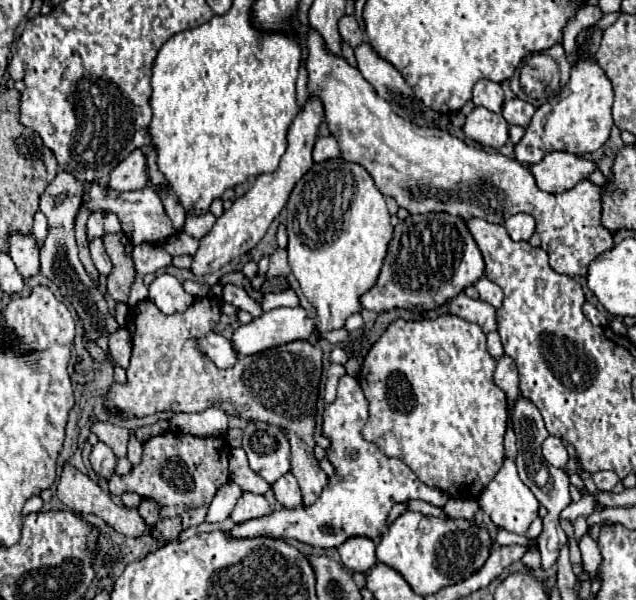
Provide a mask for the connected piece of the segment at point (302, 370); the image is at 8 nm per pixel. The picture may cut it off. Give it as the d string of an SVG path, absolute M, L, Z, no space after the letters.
M201 298L183 314L171 316L163 314L151 300L143 300L129 314L133 316L129 316L126 328L130 332L132 353L127 384L111 386L107 406L125 416L147 416L163 410L203 412L217 404L227 414L277 424L291 444L291 472L301 486L303 506L311 506L327 484L327 474L313 456L321 348L297 340L255 356L241 356L233 368L219 370L197 344L199 338L205 338L219 324L221 304L217 298Z

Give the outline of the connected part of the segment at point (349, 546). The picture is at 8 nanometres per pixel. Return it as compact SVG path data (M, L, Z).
M355 536L355 540L347 540L347 544L343 544L343 548L337 548L337 550L339 550L341 562L351 572L365 574L377 564L373 540L363 540L361 536Z

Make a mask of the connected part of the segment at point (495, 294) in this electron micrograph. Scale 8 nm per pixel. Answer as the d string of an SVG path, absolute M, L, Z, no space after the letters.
M481 278L475 284L475 288L479 292L479 300L491 304L493 308L499 308L501 306L501 302L503 302L503 290L495 282L491 282L489 278Z

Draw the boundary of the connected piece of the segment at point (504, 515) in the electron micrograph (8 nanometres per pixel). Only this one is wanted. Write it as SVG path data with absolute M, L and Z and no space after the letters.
M511 458L503 460L503 466L495 474L495 478L485 486L485 490L481 492L481 498L479 498L479 506L491 516L491 520L499 528L507 528L517 534L525 534L529 524L537 518L537 510L539 510L539 502L535 500L533 492L521 482L515 460L511 460Z

